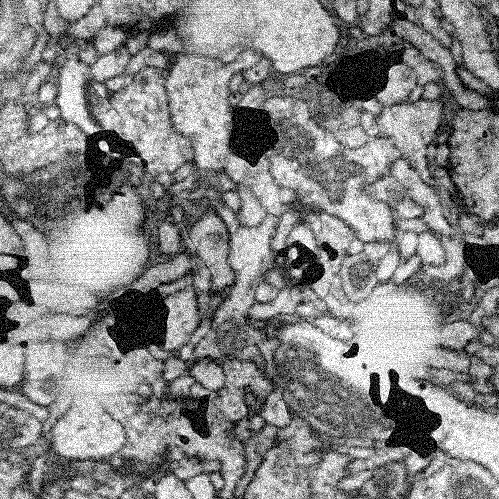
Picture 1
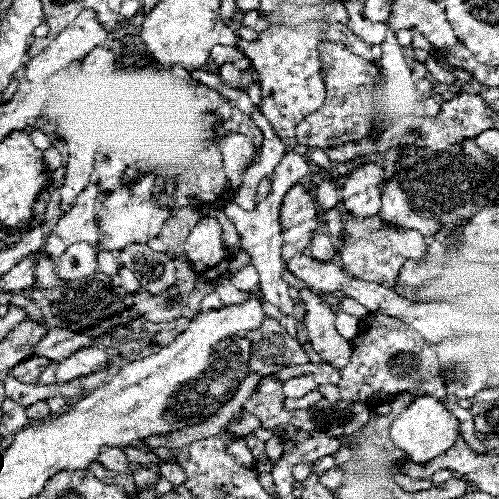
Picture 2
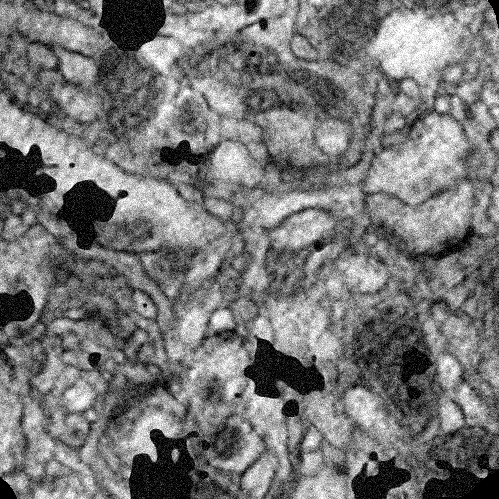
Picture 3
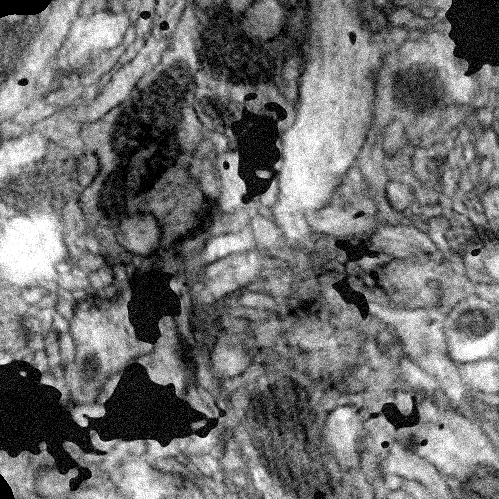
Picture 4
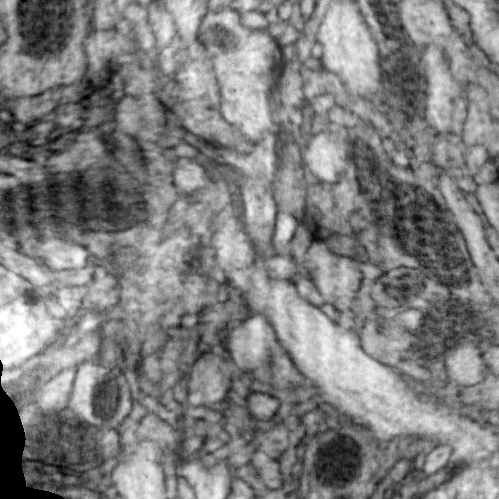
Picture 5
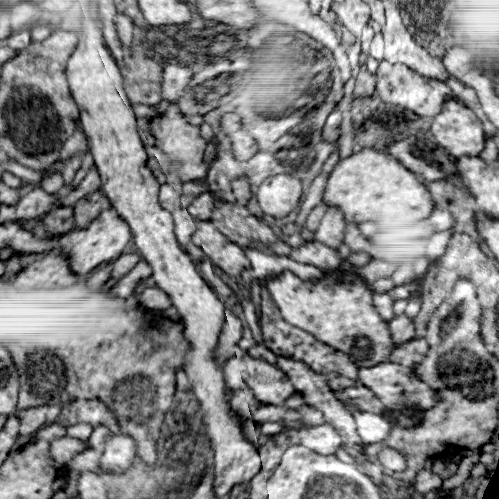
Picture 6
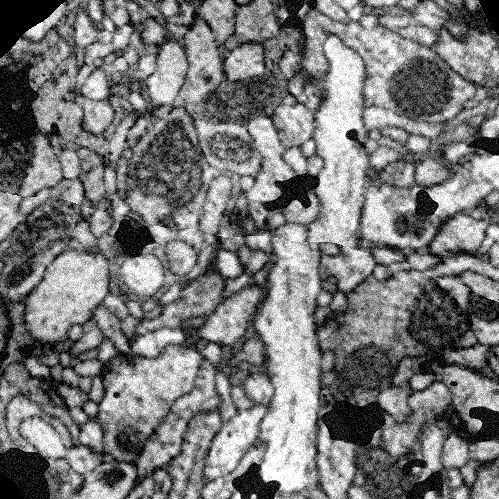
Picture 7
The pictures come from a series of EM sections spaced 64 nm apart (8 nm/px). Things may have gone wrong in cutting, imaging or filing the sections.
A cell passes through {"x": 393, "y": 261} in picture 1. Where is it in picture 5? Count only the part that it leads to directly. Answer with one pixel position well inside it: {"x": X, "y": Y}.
{"x": 411, "y": 320}

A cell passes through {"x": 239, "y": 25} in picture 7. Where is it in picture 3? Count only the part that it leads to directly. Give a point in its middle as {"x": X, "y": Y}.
{"x": 47, "y": 78}

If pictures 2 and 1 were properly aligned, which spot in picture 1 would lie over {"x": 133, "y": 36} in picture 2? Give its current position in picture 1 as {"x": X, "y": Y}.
{"x": 347, "y": 37}

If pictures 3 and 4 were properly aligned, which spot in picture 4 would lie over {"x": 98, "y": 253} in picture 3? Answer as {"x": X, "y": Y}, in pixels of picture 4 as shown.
{"x": 381, "y": 124}

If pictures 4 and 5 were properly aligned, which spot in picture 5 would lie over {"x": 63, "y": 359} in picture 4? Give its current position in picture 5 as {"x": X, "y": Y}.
{"x": 243, "y": 13}

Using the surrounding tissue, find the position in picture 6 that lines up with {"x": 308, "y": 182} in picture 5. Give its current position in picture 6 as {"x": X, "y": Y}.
{"x": 248, "y": 208}

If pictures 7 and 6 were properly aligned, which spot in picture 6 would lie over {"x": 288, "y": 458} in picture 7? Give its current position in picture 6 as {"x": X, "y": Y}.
{"x": 238, "y": 459}

